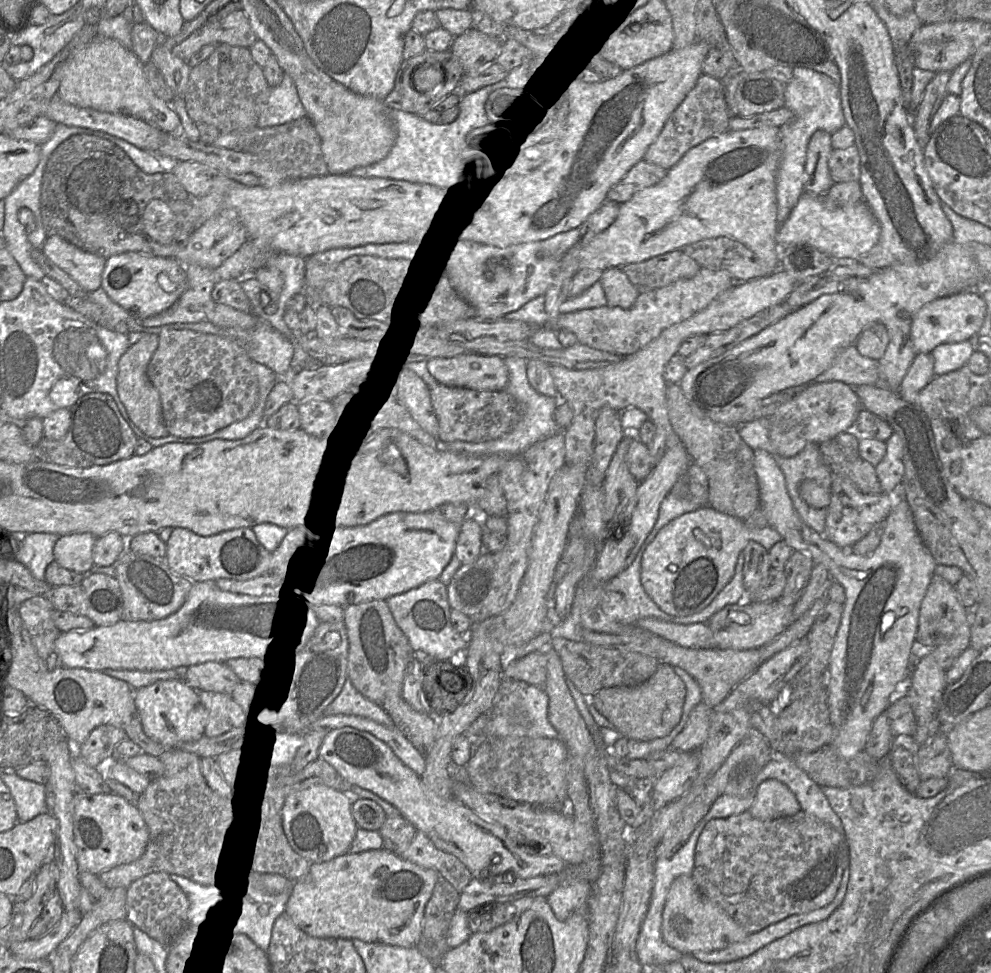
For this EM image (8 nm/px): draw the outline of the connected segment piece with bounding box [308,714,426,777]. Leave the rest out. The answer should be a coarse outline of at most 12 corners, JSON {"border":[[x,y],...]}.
{"border":[[339,714],[312,725],[316,730],[352,727],[387,744],[404,765],[422,776],[426,757],[398,728],[369,718]]}

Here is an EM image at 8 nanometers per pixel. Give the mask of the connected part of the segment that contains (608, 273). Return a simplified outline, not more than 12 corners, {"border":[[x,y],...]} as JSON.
{"border":[[619,267],[599,282],[607,305],[628,309],[640,294]]}

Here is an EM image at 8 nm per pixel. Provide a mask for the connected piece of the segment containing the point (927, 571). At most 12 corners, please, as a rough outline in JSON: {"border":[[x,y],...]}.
{"border":[[754,450],[760,507],[846,601],[826,687],[844,758],[909,679],[938,564],[899,493],[869,556],[801,520]]}

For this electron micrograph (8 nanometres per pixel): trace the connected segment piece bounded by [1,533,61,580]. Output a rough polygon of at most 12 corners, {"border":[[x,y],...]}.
{"border":[[29,533],[1,554],[45,580],[59,537]]}

